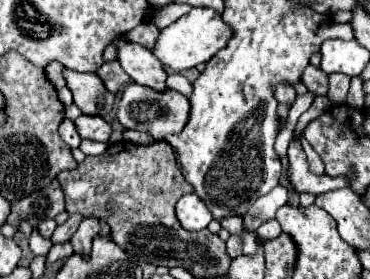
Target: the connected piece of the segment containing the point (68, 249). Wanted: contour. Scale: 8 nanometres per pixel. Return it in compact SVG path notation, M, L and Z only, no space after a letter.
M69 241L67 243L57 243L57 245L51 247L51 251L47 255L47 263L55 263L59 259L67 259L71 253L73 253L73 247L71 247Z

